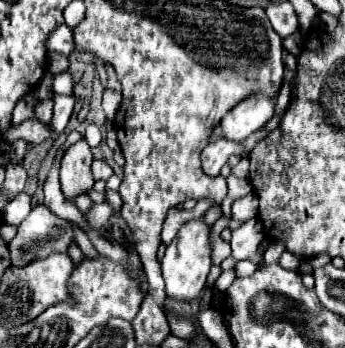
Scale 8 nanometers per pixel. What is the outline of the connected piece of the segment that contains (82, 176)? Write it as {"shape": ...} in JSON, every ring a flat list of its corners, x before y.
{"shape":[[80,140,66,150,60,168,60,182,66,200,72,200,76,194,82,194,94,186,90,166,92,166,92,150,86,140]]}

